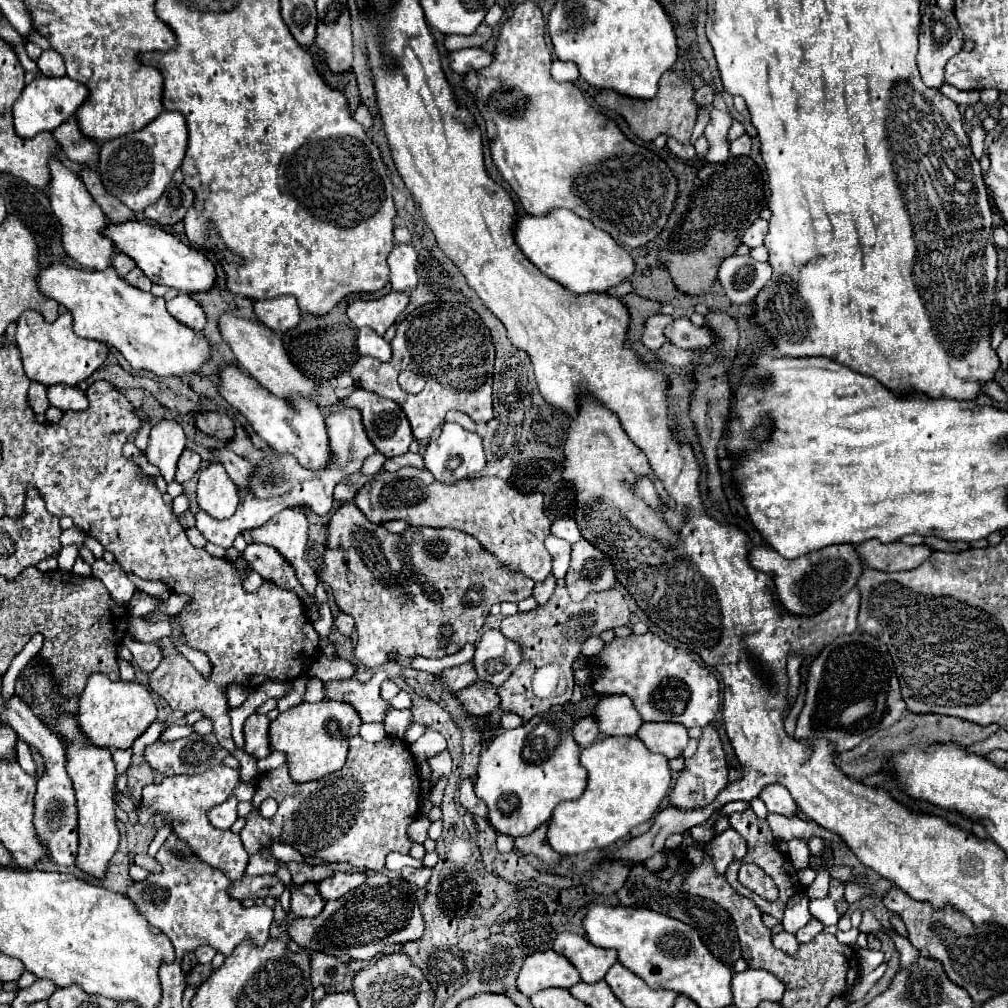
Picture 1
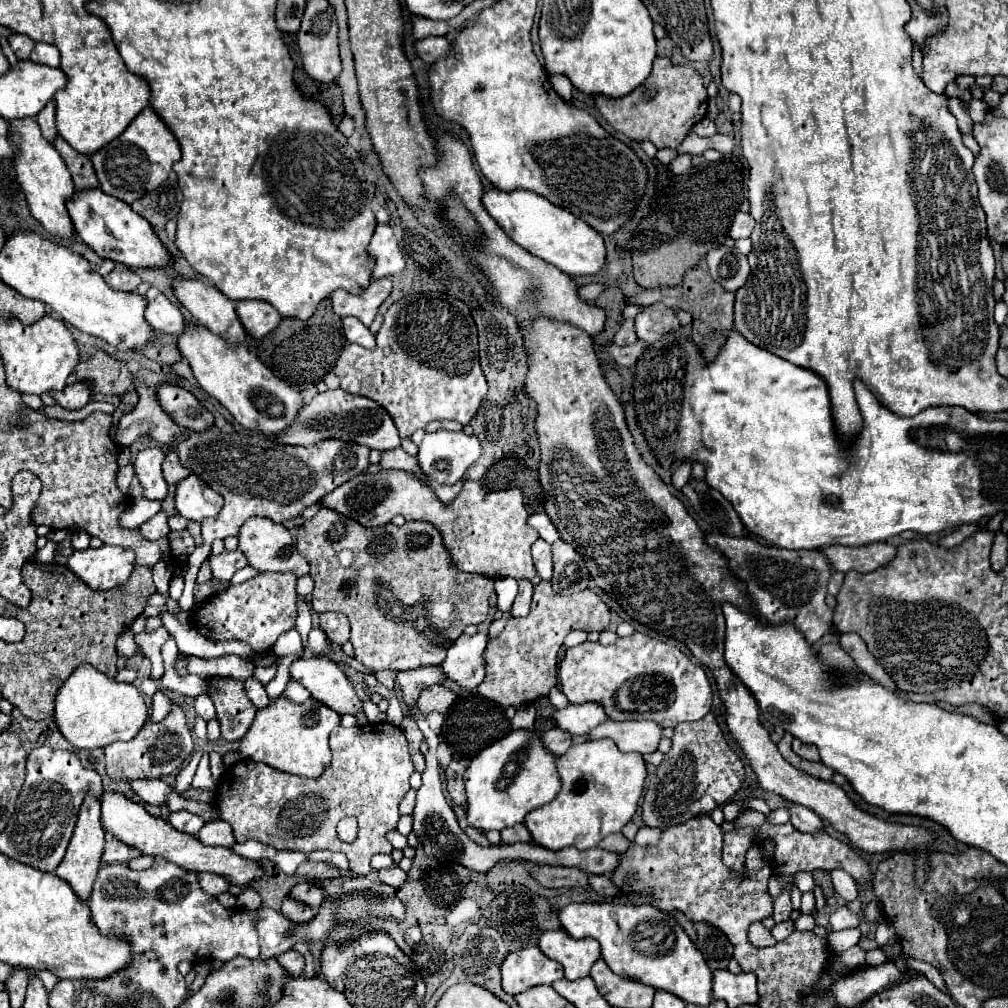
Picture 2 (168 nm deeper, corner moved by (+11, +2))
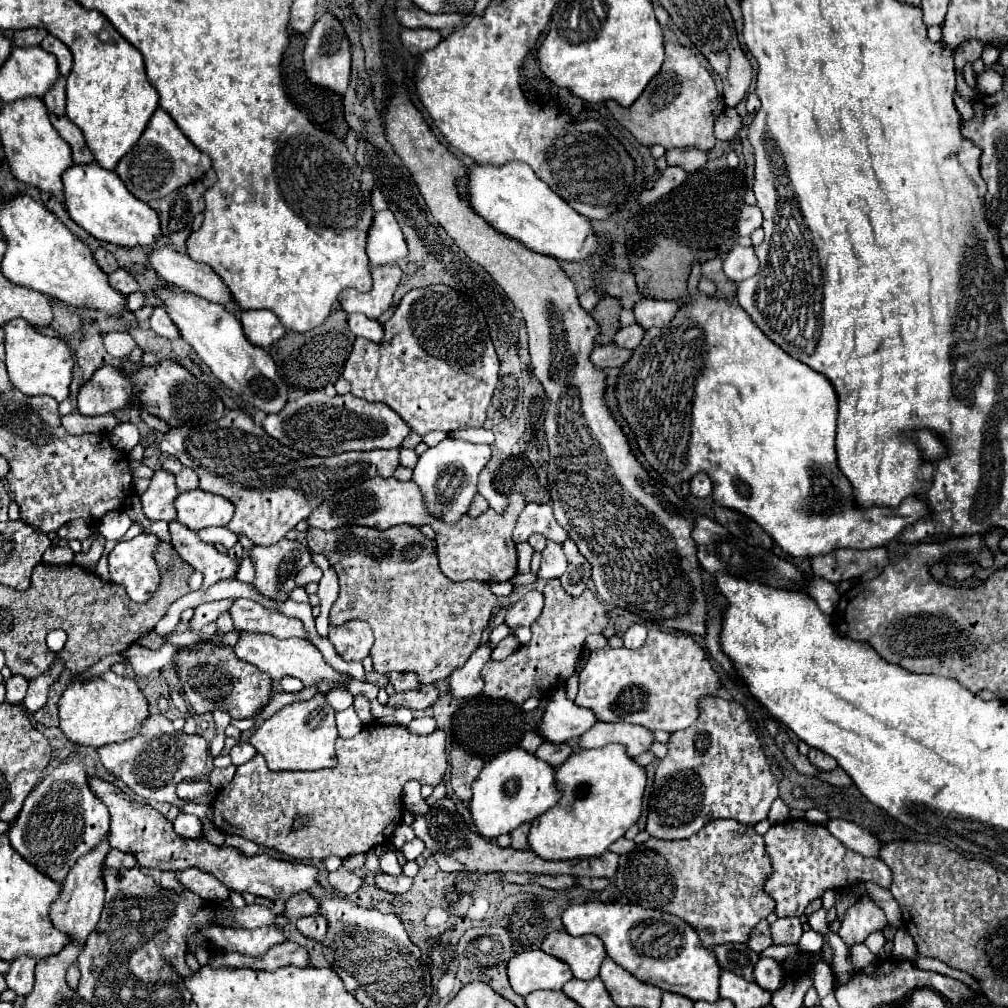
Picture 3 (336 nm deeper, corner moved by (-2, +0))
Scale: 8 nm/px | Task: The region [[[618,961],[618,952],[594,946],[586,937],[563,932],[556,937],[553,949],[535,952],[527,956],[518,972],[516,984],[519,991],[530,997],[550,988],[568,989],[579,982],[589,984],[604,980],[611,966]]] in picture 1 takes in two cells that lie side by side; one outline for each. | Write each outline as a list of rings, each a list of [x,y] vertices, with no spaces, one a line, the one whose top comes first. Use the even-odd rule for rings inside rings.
[[[563,932],[553,944],[555,952],[565,956],[579,971],[582,982],[589,984],[604,980],[611,966],[618,961],[618,952],[594,946],[586,937]]]
[[[552,949],[527,956],[522,966],[516,984],[527,997],[545,989],[572,988],[582,982],[577,968]]]

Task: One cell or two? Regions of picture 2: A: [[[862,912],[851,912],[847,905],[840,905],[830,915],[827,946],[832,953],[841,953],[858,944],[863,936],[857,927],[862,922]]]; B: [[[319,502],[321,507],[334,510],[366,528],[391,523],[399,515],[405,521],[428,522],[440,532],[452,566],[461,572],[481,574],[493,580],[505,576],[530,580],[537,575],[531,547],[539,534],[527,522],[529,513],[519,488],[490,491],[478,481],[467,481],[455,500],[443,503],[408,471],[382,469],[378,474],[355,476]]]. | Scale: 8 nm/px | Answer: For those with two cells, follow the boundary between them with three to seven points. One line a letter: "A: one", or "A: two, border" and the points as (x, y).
A: two, border (856, 927), (850, 926), (828, 931)
B: one

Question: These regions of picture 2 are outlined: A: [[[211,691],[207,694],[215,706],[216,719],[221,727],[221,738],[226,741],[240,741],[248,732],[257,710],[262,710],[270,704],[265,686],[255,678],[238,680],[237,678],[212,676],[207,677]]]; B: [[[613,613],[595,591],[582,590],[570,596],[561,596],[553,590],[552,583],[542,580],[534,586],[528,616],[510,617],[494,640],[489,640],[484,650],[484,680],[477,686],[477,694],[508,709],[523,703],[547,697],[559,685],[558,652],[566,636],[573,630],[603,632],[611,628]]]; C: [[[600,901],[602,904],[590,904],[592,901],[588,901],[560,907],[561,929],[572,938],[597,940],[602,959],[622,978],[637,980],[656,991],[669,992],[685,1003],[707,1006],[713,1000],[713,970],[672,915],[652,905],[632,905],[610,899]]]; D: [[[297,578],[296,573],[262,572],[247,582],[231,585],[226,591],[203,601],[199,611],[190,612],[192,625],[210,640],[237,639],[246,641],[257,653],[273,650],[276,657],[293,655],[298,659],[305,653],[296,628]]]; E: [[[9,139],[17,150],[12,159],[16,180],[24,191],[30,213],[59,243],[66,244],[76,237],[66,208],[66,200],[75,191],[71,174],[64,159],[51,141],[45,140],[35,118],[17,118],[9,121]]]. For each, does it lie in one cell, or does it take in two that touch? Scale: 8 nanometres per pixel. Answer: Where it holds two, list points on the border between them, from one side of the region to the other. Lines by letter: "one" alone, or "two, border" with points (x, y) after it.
A: two, border (244, 681), (243, 689), (245, 694), (257, 709)
B: one
C: one
D: two, border (295, 625), (286, 629), (275, 640), (272, 646), (273, 649)
E: one

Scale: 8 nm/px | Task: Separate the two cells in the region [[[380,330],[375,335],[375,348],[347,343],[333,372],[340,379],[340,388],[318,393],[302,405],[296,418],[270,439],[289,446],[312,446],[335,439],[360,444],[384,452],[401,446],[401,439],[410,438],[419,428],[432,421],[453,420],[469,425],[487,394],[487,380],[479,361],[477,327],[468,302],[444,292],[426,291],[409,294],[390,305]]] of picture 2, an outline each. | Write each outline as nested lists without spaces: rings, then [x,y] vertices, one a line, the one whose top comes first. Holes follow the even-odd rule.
[[[426,291],[409,294],[399,298],[390,305],[387,311],[388,312],[383,316],[384,321],[382,322],[382,326],[380,326],[380,330],[378,330],[375,335],[375,348],[367,349],[359,346],[359,344],[347,343],[347,346],[342,349],[340,357],[338,357],[333,369],[335,375],[340,379],[341,390],[345,390],[354,395],[365,396],[366,398],[370,398],[373,402],[380,404],[380,406],[390,414],[390,417],[392,417],[401,439],[410,438],[416,430],[419,428],[424,429],[427,424],[435,420],[453,420],[462,425],[469,425],[469,422],[474,418],[476,411],[478,411],[478,407],[480,407],[482,400],[484,400],[487,394],[487,380],[479,361],[477,327],[472,318],[468,302],[444,292]]]
[[[341,388],[327,389],[326,392],[316,394],[308,404],[303,403],[293,422],[279,434],[270,436],[270,439],[283,445],[304,447],[335,439],[360,444],[380,452],[401,446],[396,425],[390,414],[380,404]]]

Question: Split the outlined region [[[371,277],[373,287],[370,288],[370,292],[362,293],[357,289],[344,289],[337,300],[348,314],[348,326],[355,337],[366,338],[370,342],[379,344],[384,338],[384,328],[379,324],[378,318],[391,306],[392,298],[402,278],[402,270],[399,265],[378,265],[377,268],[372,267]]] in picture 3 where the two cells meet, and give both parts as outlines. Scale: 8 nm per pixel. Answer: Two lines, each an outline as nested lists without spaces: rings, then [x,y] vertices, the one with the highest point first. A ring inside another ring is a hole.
[[[378,265],[372,267],[371,277],[373,287],[370,292],[362,293],[357,289],[344,289],[340,292],[338,301],[346,314],[365,314],[369,318],[378,318],[391,306],[394,293],[402,278],[399,265]]]
[[[356,313],[348,315],[348,326],[351,332],[355,334],[355,337],[366,338],[376,344],[383,341],[383,325],[379,324],[378,320],[365,316],[365,314]]]

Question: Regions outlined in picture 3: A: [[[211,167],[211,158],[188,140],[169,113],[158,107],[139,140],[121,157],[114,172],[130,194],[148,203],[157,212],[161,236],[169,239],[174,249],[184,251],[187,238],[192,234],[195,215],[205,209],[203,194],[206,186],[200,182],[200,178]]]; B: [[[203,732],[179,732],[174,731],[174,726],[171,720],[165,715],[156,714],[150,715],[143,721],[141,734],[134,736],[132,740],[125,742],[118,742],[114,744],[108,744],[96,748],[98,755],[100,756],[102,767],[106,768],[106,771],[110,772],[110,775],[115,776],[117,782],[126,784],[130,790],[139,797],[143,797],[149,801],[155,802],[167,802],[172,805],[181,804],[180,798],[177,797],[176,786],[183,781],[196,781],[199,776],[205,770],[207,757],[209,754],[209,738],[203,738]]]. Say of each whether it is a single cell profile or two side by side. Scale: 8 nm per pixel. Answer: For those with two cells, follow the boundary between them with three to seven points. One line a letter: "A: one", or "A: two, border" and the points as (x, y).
A: two, border (199, 181), (190, 181), (163, 197), (152, 199), (148, 203)
B: one

